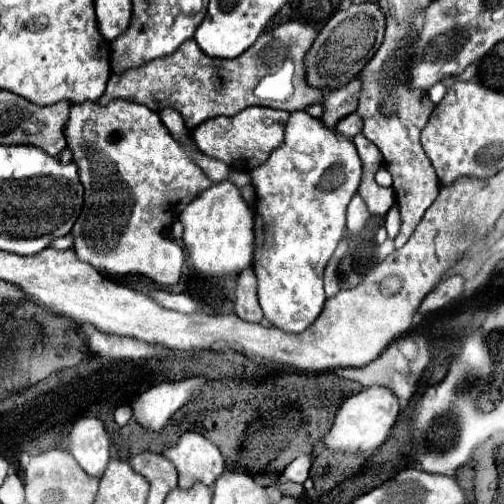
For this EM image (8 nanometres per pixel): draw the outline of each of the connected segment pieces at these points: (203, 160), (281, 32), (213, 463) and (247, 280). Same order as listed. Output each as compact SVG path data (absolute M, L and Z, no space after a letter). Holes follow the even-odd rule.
M199 153L199 157L195 157L195 161L201 165L201 169L205 169L207 177L213 181L213 183L219 183L219 181L225 181L229 179L229 173L231 173L231 167L229 165L223 165L223 161L217 161L209 155L203 155Z
M287 21L281 23L279 27L263 33L243 57L237 57L235 61L215 61L213 57L207 57L201 53L199 45L191 39L183 43L175 53L167 57L159 57L157 61L147 61L147 65L129 69L125 73L115 73L111 75L107 89L103 97L97 101L101 105L111 103L113 99L125 99L125 101L137 101L141 105L147 105L153 111L161 111L165 107L177 109L183 119L187 129L195 129L203 121L219 115L237 115L239 111L251 107L251 105L263 105L263 107L273 107L273 109L283 109L283 111L299 111L305 109L307 105L313 105L323 99L325 91L315 89L307 83L305 79L305 55L311 49L315 37L319 31L303 21ZM285 61L293 61L297 67L297 85L291 97L283 103L279 101L267 101L259 99L253 95L253 89L257 83L267 75L275 73ZM219 83L219 87L217 87Z
M195 431L183 433L179 443L165 449L163 455L177 467L181 489L191 489L195 483L211 487L215 479L225 471L221 451Z
M247 267L243 273L239 273L235 291L235 313L251 323L259 323L263 319L263 311L257 303L257 279L253 267Z

